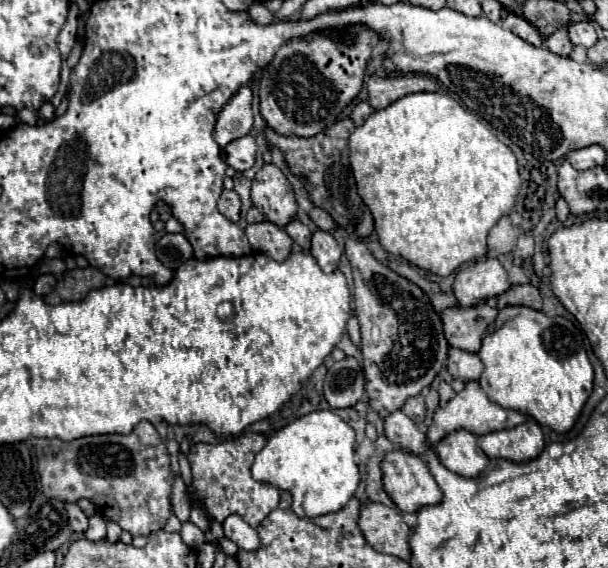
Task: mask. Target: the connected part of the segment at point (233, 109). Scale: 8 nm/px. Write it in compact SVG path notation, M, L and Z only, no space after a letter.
M240 87L240 91L224 105L218 115L214 129L214 139L220 147L226 147L230 141L248 135L252 129L252 89Z

